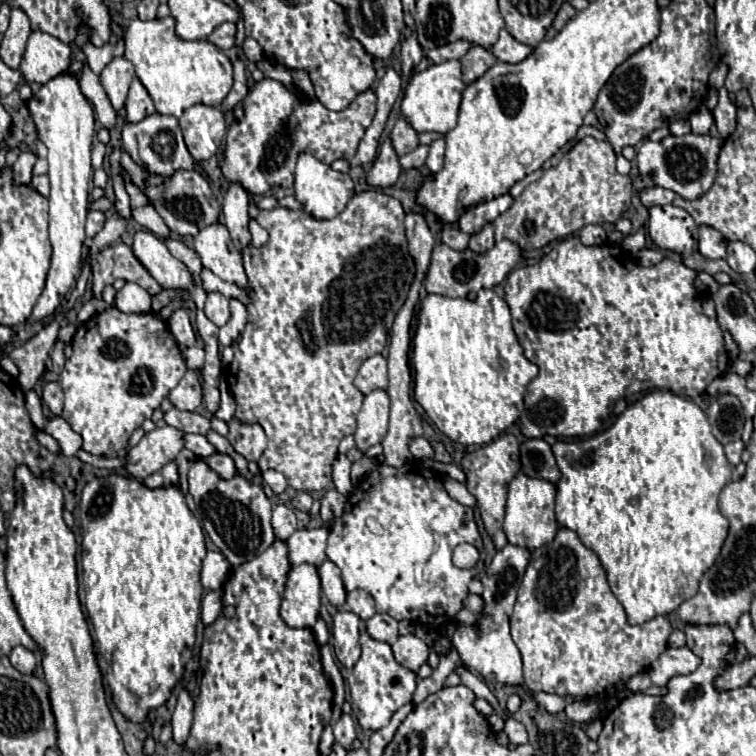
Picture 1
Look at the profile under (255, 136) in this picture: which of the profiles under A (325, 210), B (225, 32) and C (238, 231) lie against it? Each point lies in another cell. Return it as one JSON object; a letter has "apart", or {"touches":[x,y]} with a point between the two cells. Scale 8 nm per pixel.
{"A":{"touches":[313,156]},"B":"apart","C":{"touches":[241,186]}}

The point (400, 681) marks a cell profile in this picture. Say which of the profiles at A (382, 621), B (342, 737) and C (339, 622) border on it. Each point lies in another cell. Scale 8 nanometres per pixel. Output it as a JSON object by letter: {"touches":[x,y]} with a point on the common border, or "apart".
{"A":{"touches":[374,638]},"B":{"touches":[354,719]},"C":{"touches":[360,649]}}

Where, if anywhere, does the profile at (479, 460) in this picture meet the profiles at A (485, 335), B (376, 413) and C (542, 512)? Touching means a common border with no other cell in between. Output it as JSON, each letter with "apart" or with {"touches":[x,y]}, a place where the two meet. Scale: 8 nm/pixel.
{"A":{"touches":[491,441]},"B":"apart","C":{"touches":[505,507]}}

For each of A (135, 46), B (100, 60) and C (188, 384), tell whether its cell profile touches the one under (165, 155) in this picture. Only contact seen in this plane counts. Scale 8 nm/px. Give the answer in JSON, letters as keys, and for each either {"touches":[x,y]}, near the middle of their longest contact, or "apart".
{"A":{"touches":[167,114]},"B":"apart","C":"apart"}

